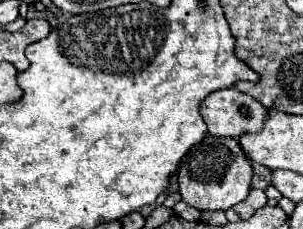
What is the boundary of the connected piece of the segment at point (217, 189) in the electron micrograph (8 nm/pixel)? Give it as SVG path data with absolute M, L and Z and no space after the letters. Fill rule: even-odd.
M210 134L204 136L204 140L188 150L188 154L182 158L178 168L178 192L184 202L204 210L228 210L234 204L242 202L250 192L250 178L252 178L252 166L242 152L240 144L232 138L214 138Z

